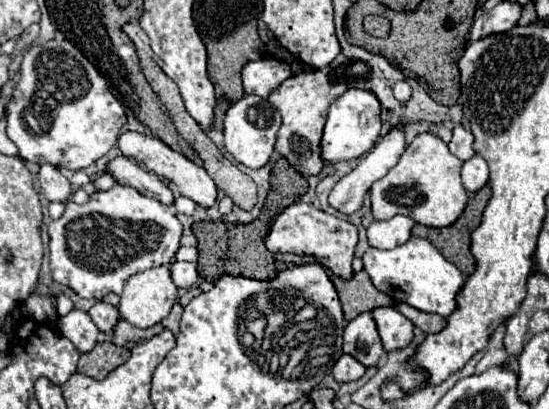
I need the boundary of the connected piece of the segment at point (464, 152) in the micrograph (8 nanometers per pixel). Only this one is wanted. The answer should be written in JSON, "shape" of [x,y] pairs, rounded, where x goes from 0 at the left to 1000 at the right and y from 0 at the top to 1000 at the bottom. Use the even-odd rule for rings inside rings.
{"shape":[[[829,308],[825,313],[825,337],[818,347],[818,367],[836,391],[854,391],[865,377],[865,367],[862,367],[862,328],[854,318],[847,318],[843,308]]]}

